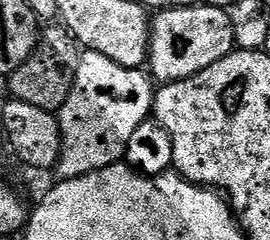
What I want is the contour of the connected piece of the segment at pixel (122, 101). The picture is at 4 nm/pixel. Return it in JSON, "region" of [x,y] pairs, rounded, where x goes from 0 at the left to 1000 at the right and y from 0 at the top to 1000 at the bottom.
{"region":[[[341,208],[304,213],[278,358],[219,471],[226,671],[207,729],[226,750],[274,750],[437,679],[500,542],[556,496],[570,413],[570,338],[533,296],[441,275],[441,258]]]}

